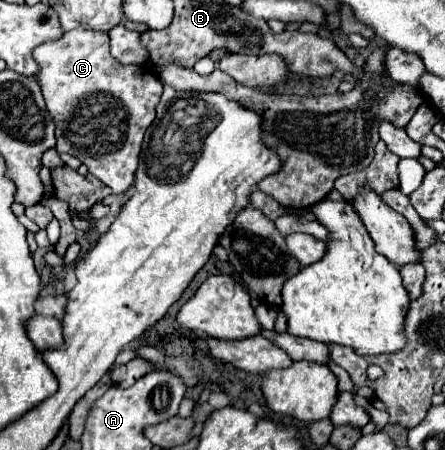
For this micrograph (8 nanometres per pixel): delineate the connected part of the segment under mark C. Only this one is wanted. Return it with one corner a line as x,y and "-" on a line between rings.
73,29
57,41
45,41
33,49
39,65
37,83
55,121
57,153
69,153
87,165
113,193
133,185
145,129
155,119
163,83
149,67
123,65
109,53
107,33

